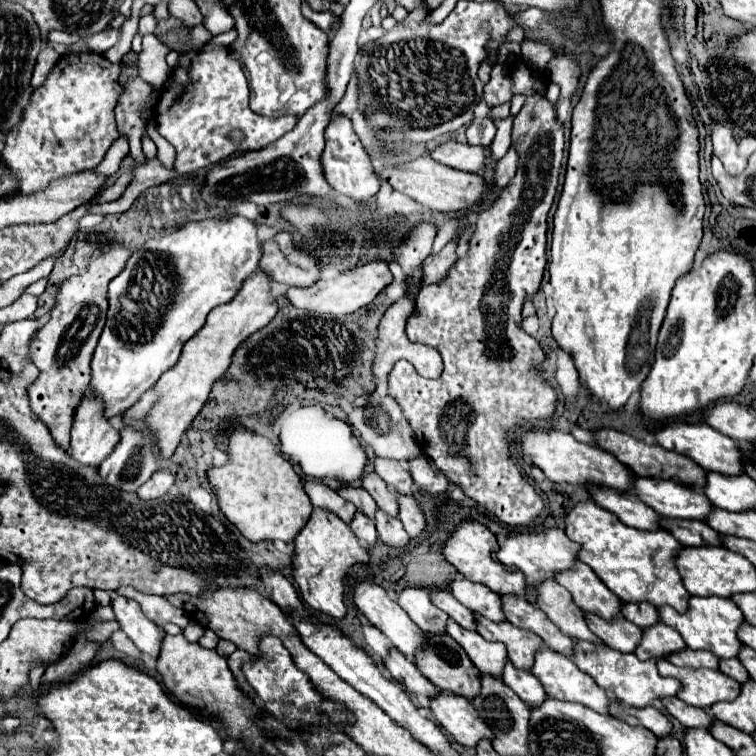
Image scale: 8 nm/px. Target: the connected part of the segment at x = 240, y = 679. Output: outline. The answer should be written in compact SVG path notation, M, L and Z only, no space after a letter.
M237 649L237 651L233 651L229 657L227 657L227 663L229 663L229 669L233 671L233 677L237 679L237 685L241 687L241 691L245 693L245 695L249 695L251 699L255 697L255 691L253 691L253 687L249 687L247 685L247 679L245 679L245 675L243 675L243 663L253 663L253 659L255 659L255 655L249 655L249 653L245 653L243 649Z

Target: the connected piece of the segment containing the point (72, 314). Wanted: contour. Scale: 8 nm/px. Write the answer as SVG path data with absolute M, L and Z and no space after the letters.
M115 247L93 259L85 273L65 279L59 289L51 319L37 331L37 335L31 341L29 355L41 371L37 381L27 389L31 409L39 415L41 421L47 423L53 439L63 449L69 449L69 429L73 421L73 411L81 401L81 395L85 393L85 387L91 379L89 363L101 329L105 325L107 285L113 277L119 275L119 271L123 271L129 255L131 253L127 249Z

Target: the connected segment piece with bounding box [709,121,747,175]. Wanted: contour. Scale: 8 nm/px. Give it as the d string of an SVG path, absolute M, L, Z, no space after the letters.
M711 121L709 127L711 127L711 139L713 139L713 153L721 159L727 173L739 175L745 169L747 159L739 157L739 151L737 151L739 145L733 139L731 129L727 129L725 125L721 125L717 121Z

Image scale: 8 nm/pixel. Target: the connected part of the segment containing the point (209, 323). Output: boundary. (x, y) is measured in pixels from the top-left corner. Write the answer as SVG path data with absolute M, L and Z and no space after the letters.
M263 271L251 275L241 291L233 297L233 301L219 305L207 315L205 327L185 343L185 351L181 351L181 359L173 369L165 371L157 381L159 399L147 415L147 425L155 433L157 447L163 459L169 459L175 447L181 441L181 435L191 425L193 417L201 411L203 403L209 397L209 391L215 381L219 381L231 365L231 357L235 349L255 331L265 327L277 313L277 303L271 301L271 281Z

